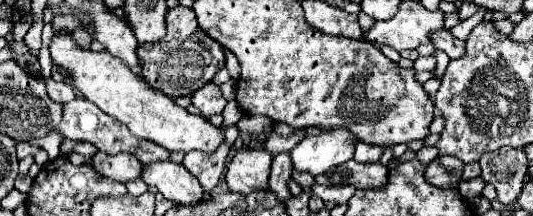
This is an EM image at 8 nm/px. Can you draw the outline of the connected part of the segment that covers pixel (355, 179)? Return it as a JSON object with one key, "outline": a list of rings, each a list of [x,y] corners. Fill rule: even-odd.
{"outline":[[[347,161],[345,165],[337,165],[337,169],[331,169],[325,175],[317,175],[317,183],[325,185],[353,185],[355,189],[369,189],[369,187],[383,187],[387,183],[389,169],[381,163],[357,163]]]}

